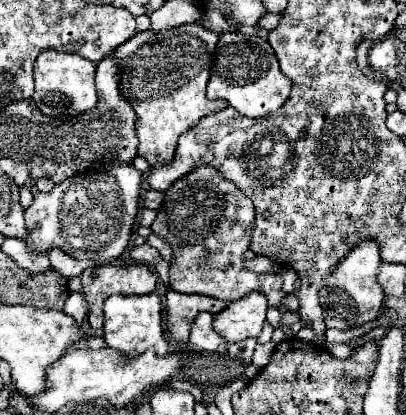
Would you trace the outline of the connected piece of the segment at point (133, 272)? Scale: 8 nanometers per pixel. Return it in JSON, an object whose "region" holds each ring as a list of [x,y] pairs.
{"region":[[[102,264],[96,268],[86,268],[80,274],[82,280],[82,294],[88,302],[88,324],[94,330],[100,330],[104,324],[104,314],[102,314],[102,304],[108,296],[112,294],[150,294],[156,288],[156,276],[154,272],[144,266],[144,264]]]}

